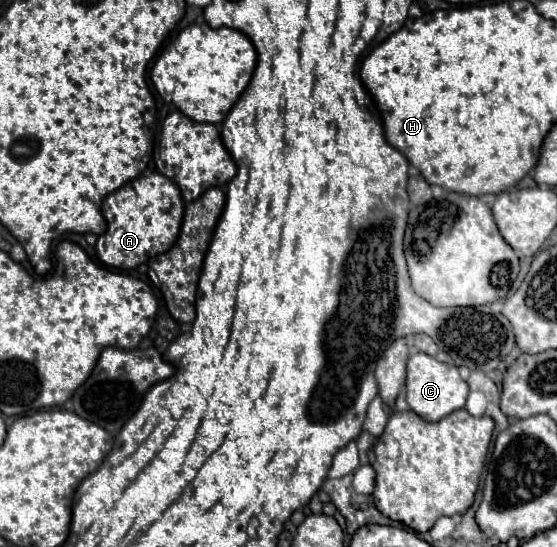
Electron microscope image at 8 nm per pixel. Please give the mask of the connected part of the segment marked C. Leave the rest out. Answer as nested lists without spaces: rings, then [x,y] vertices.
[[[419,352],[419,354],[413,354],[407,362],[405,392],[407,392],[407,404],[411,406],[413,412],[417,412],[421,418],[425,418],[429,422],[437,422],[437,420],[445,418],[447,414],[451,414],[453,410],[459,410],[465,406],[469,386],[459,376],[459,370],[455,366],[439,362],[433,356]]]

